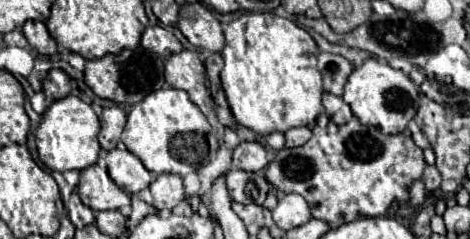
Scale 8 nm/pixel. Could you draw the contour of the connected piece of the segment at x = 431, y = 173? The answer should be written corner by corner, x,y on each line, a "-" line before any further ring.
426,167
424,173
422,173
422,181
426,185
426,191
436,191
436,189
440,189
442,177
440,177
440,173
438,173
436,167

